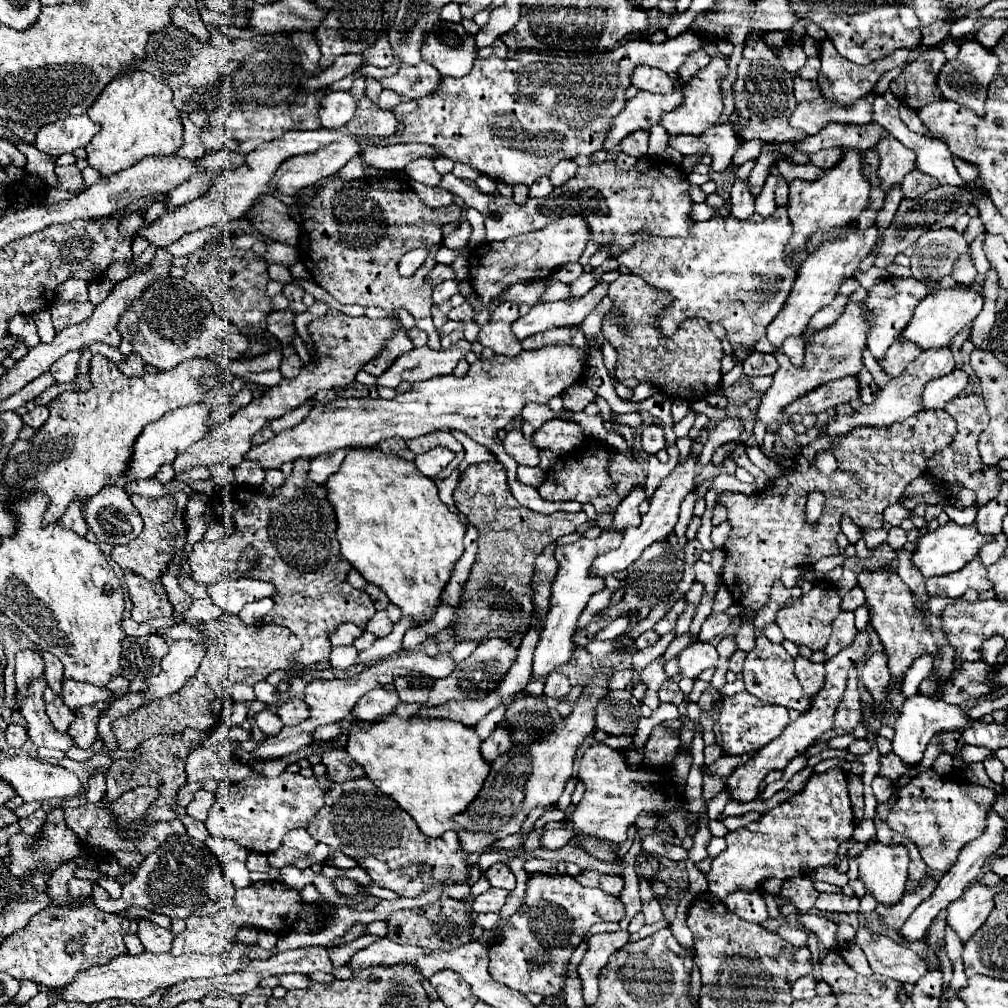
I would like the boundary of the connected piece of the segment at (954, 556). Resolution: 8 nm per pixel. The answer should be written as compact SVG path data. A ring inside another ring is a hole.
M948 522L944 526L938 526L936 530L928 532L924 538L918 540L918 546L914 550L914 556L912 556L912 562L914 566L922 572L922 576L926 578L932 578L932 576L946 576L946 574L952 574L952 572L958 572L962 570L976 554L978 550L992 542L994 536L986 536L986 534L980 534L976 524L968 524L968 526L960 526L956 522Z

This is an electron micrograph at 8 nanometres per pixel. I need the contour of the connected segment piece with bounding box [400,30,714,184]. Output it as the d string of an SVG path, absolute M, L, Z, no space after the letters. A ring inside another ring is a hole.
M682 32L678 34L676 38L668 38L660 44L652 44L648 40L626 40L626 44L618 46L618 48L612 48L612 50L594 50L590 52L588 56L576 56L576 58L562 58L562 56L550 56L550 54L538 54L538 52L530 52L530 50L522 50L522 52L516 52L512 54L510 58L498 58L498 56L490 56L490 58L476 58L474 62L474 68L470 70L470 74L462 76L462 78L442 78L442 84L440 84L440 90L432 96L426 96L426 98L420 98L418 100L418 108L410 114L406 114L402 118L402 142L422 142L422 144L430 144L434 148L438 148L438 152L442 152L444 158L450 158L454 162L462 162L462 164L468 164L472 166L474 170L478 170L480 174L484 176L490 176L492 180L496 182L506 182L506 184L532 184L538 176L548 176L552 172L552 168L564 160L564 158L576 158L576 156L592 156L594 152L602 150L602 144L606 140L606 134L610 130L610 124L612 120L618 116L618 112L624 108L626 104L626 96L624 96L624 90L628 88L628 82L630 82L630 76L632 76L632 70L640 64L646 64L646 66L656 66L660 68L662 72L668 72L668 74L674 74L682 64L684 60L688 58L688 54L696 52L696 50L702 50L706 46L714 44L714 38L706 38L702 34L696 34L696 32Z

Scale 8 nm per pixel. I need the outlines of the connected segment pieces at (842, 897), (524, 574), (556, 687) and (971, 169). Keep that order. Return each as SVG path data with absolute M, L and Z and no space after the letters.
M820 894L816 900L816 910L858 912L858 898L846 894Z
M498 460L468 466L460 474L454 490L454 504L478 530L478 556L470 570L470 578L460 592L462 600L458 606L454 606L456 622L450 628L456 630L456 636L462 642L482 642L488 640L492 632L510 632L512 640L518 640L520 634L528 632L534 614L534 560L546 548L546 544L575 532L588 517L584 511L558 511L544 516L520 506L510 492L506 470Z
M558 670L552 672L552 676L546 678L546 686L544 686L544 696L554 698L554 700L564 700L570 692L570 684L568 678L564 674L560 674Z
M953 155L954 164L958 170L960 176L966 182L973 182L978 177L978 168L977 166L966 162L956 156Z

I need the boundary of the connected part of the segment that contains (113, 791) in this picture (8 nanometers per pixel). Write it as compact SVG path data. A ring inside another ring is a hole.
M186 730L180 736L154 736L138 748L140 758L136 758L136 760L124 760L124 758L114 760L112 766L106 770L106 804L110 804L120 794L132 790L136 786L154 786L154 788L158 788L160 796L150 806L148 822L174 820L178 816L178 814L174 814L176 794L186 784L186 772L184 772L186 758L192 750L192 744L204 740L206 736L208 736L208 732L196 732L196 730Z

